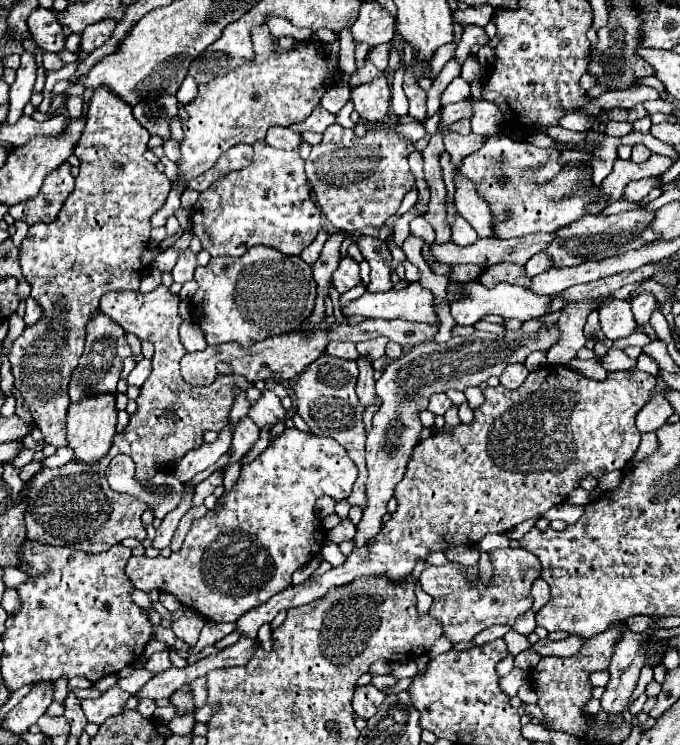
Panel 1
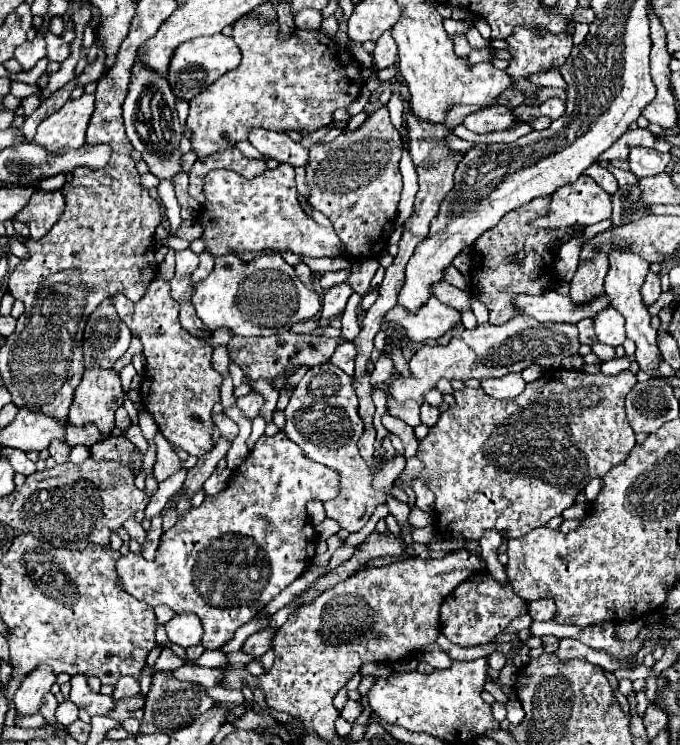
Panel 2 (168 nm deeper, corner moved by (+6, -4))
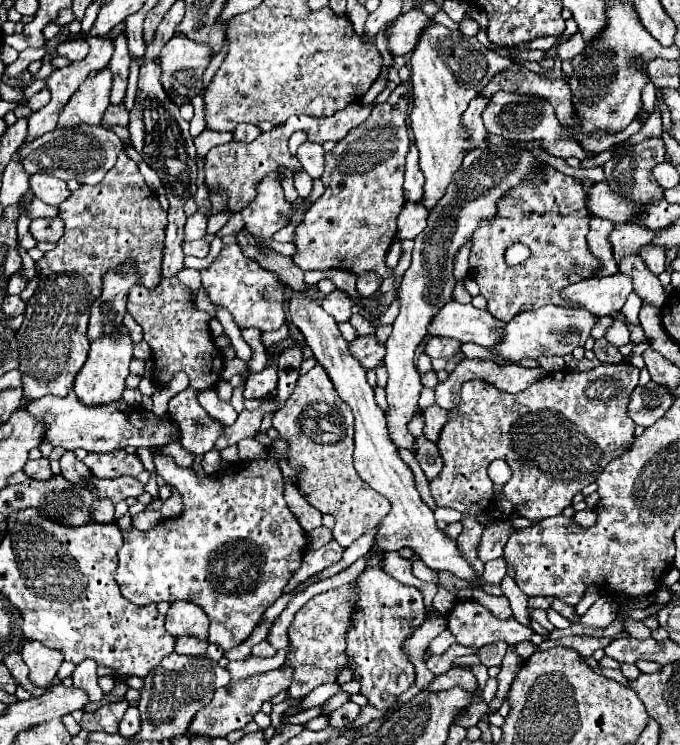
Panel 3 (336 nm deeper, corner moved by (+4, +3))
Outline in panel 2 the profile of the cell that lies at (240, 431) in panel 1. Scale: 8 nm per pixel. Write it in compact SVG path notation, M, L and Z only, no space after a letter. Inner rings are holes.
M226 414L214 416L214 422L216 422L216 426L220 428L220 434L222 434L226 440L232 442L232 440L238 436L238 424L236 424L232 418L228 418Z

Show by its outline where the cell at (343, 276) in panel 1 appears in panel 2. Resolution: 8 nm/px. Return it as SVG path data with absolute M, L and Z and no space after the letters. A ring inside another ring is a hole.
M342 282L342 284L336 284L328 290L322 292L322 314L320 318L322 320L332 320L336 316L340 316L344 312L344 306L352 294L352 286L348 282Z

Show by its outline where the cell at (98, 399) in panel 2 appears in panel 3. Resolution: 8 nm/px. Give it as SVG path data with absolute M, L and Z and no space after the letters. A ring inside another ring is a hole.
M118 327L116 331L112 331L110 335L104 335L102 339L94 339L90 343L90 351L88 351L88 359L84 363L84 367L78 371L78 377L74 379L74 391L78 395L78 399L82 399L82 403L86 405L98 405L98 403L112 403L114 399L122 397L124 391L124 381L128 377L128 365L132 361L132 339L130 339L130 331L126 327Z

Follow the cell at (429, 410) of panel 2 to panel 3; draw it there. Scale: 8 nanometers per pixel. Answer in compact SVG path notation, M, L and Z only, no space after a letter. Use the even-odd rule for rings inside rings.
M432 405L432 407L424 409L424 417L426 417L424 437L426 437L428 441L432 441L432 443L438 443L440 431L442 431L442 427L444 427L446 421L448 421L448 413L442 411L442 407Z

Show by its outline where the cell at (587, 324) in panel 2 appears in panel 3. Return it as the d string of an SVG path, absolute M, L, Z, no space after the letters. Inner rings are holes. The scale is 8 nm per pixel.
M602 317L602 319L598 319L598 323L596 323L594 331L592 331L592 339L602 339L602 337L606 335L608 327L612 327L612 323L614 323L614 319L610 319L610 317Z

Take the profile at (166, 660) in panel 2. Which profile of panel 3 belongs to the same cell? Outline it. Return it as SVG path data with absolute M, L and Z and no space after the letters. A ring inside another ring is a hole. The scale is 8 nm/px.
M184 635L184 637L178 637L174 651L176 653L182 653L182 655L202 655L202 653L206 653L206 647L208 645L210 643L206 639Z

